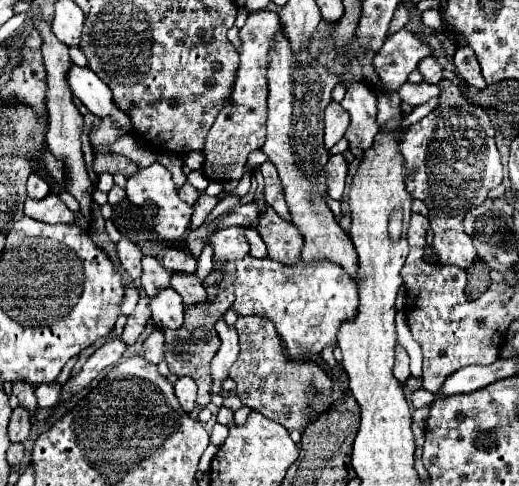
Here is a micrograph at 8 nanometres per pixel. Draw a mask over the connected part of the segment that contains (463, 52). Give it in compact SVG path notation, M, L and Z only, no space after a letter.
M460 47L454 55L454 65L456 69L460 71L460 75L466 79L468 85L472 87L478 87L478 89L484 89L486 87L486 81L484 77L480 75L480 65L476 61L476 55L472 55L472 49L470 47Z

